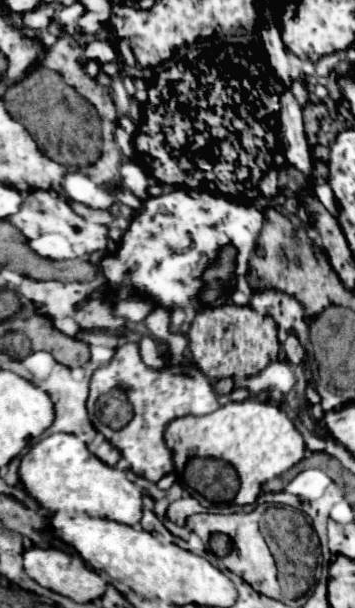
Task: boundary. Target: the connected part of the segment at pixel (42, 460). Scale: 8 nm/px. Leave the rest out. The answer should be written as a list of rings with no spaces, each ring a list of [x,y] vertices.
[[[49,435],[33,445],[21,459],[19,477],[29,495],[53,513],[85,513],[89,517],[111,519],[123,525],[137,525],[141,521],[143,495],[137,485],[115,467],[99,461],[75,435]]]

